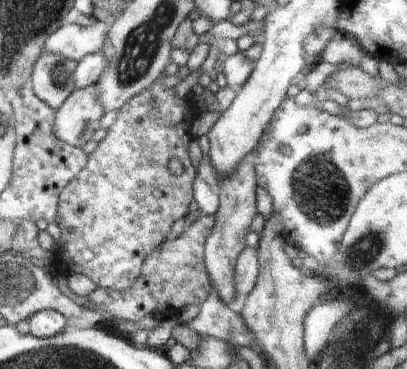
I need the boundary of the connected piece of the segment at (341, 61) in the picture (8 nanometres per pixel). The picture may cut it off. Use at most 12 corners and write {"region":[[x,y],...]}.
{"region":[[340,33],[317,60],[359,67],[365,51],[352,35]]}

